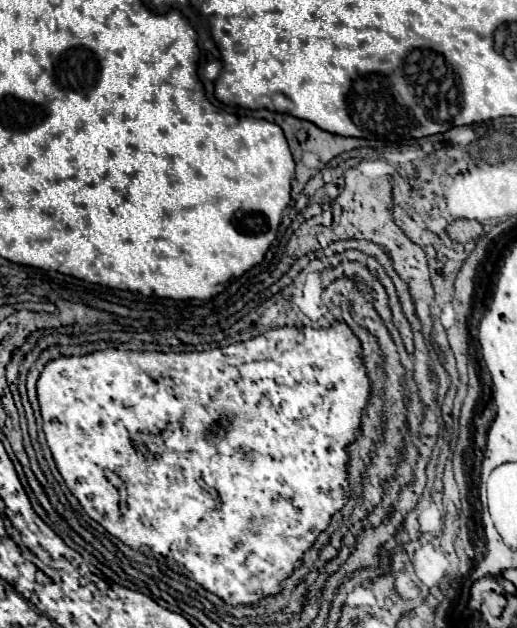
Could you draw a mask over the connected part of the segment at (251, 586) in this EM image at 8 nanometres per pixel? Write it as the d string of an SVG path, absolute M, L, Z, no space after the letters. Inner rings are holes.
M335 321L333 325L329 327L321 327L321 329L313 329L313 327L277 327L277 329L271 329L263 335L257 335L257 337L251 337L247 341L241 341L241 343L233 343L233 345L225 345L225 347L215 347L215 349L209 349L209 351L189 351L189 353L163 353L163 351L119 351L119 349L103 349L103 351L93 351L93 353L87 353L87 355L69 355L69 357L57 357L57 359L51 359L45 363L39 379L37 379L37 399L39 399L39 405L41 405L41 417L43 417L43 431L45 431L45 437L47 437L47 445L53 453L53 459L55 459L55 465L61 473L61 477L65 479L69 491L77 497L77 501L81 503L83 511L95 519L99 525L105 527L105 531L109 531L113 537L117 537L119 541L123 541L125 545L129 545L131 549L135 551L141 551L143 555L147 557L153 557L157 561L163 561L169 569L193 579L195 583L199 583L203 589L207 589L209 593L221 597L227 605L253 605L261 599L267 599L271 595L277 595L281 591L281 585L293 575L293 571L297 567L303 565L303 555L311 549L311 545L317 541L317 537L329 527L331 523L331 517L341 511L347 501L349 501L349 481L347 481L347 463L349 463L349 453L347 453L347 447L359 437L359 431L361 431L361 415L363 411L367 409L369 405L369 399L371 399L371 381L367 377L367 367L361 359L361 341L359 337L353 335L351 327L345 323L345 321ZM139 437L161 437L163 439L163 445L153 445L149 439L145 439L145 443L141 445L141 449L135 447L135 441Z

